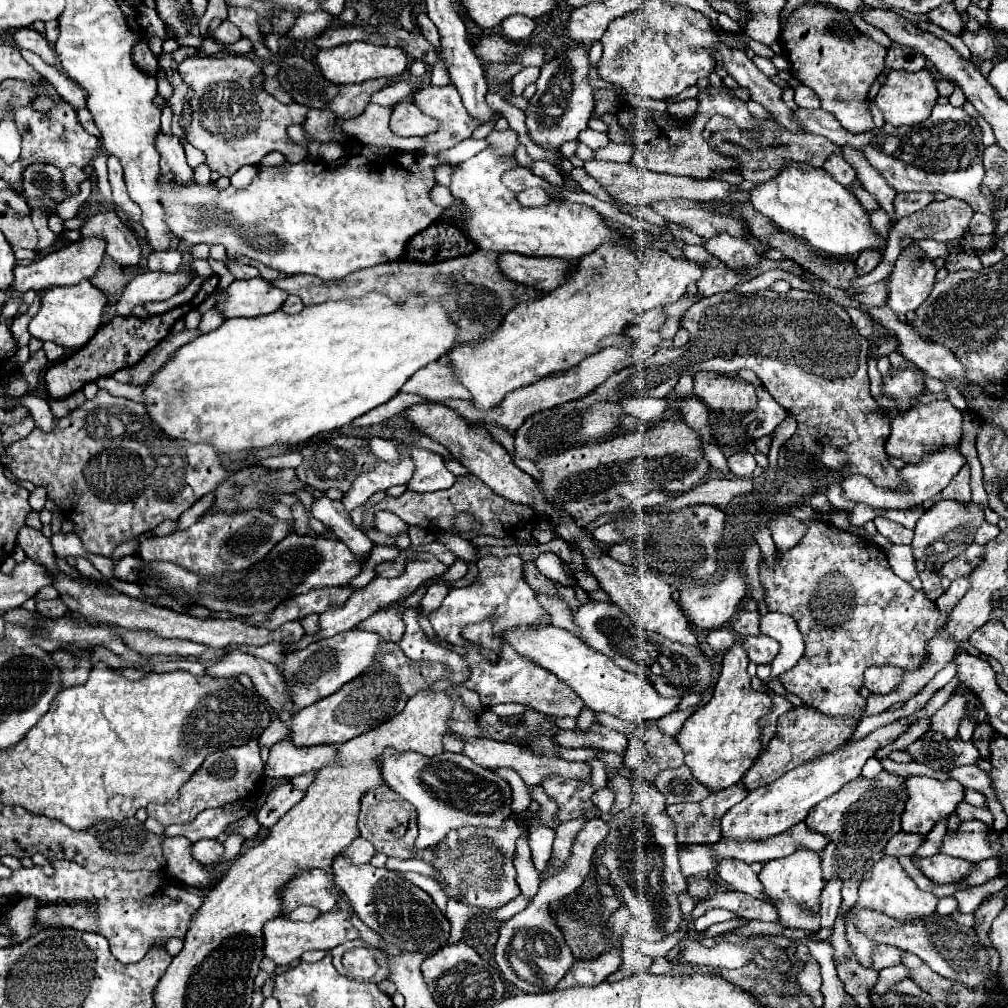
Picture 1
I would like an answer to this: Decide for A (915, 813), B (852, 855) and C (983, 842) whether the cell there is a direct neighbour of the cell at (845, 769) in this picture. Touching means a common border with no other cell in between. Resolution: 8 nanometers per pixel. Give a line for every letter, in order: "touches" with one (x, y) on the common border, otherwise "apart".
A: apart
B: touches (829, 796)
C: apart

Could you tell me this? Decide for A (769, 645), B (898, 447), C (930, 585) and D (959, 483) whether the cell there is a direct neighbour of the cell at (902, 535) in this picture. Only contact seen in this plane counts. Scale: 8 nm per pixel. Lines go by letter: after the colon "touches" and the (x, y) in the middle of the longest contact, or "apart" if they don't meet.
A: apart
B: apart
C: apart
D: apart

